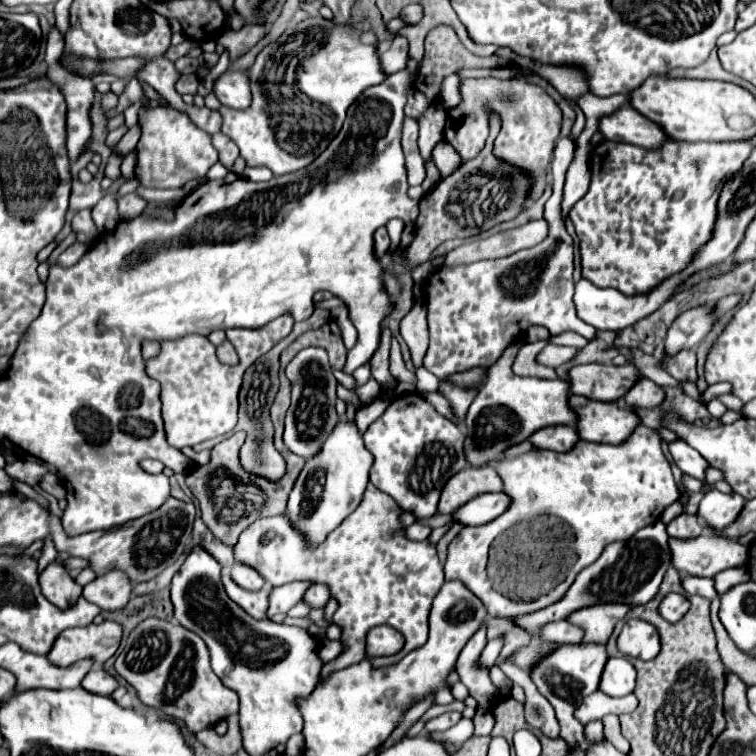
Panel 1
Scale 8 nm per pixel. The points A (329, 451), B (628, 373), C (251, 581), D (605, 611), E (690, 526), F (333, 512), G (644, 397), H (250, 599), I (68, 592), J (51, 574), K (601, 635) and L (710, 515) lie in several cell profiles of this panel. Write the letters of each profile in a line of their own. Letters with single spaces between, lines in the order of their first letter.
A F
B
C
D K
E
G
H
I J
L

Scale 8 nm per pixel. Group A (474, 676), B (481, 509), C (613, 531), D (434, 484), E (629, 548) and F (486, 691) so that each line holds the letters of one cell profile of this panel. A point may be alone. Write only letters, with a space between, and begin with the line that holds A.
A F
B
C
D
E

